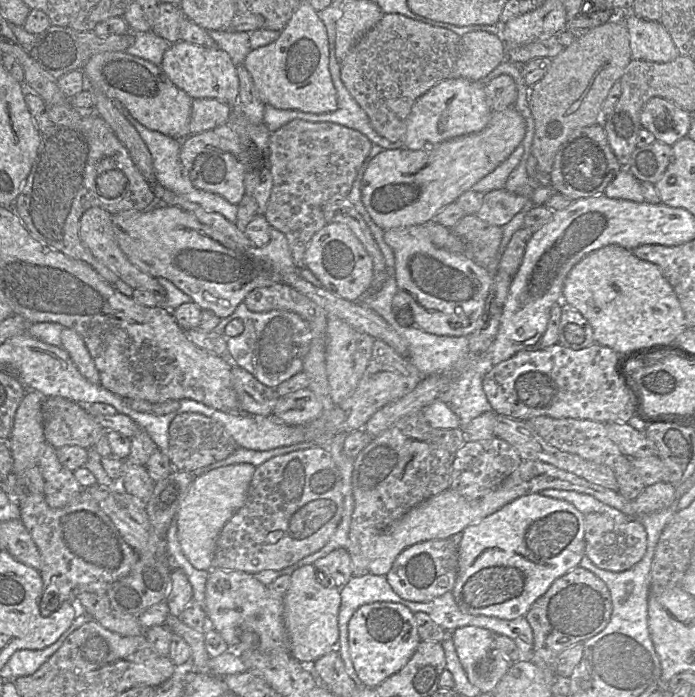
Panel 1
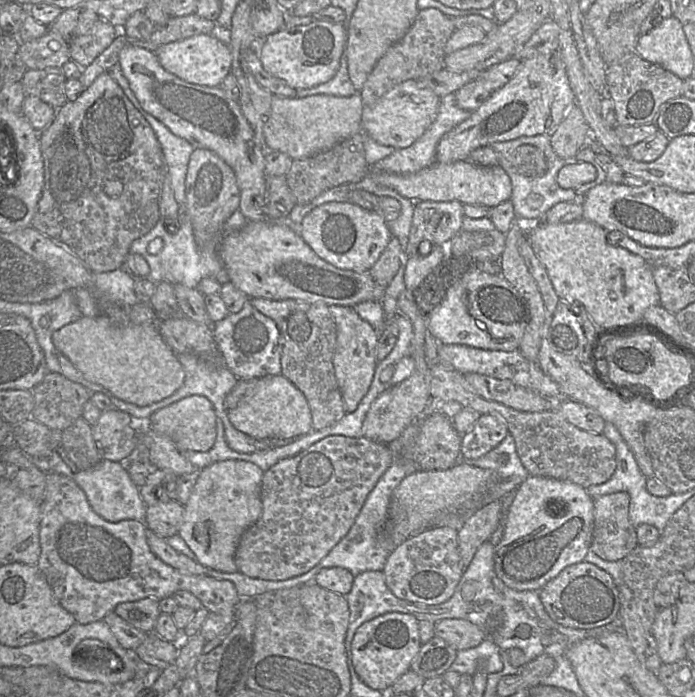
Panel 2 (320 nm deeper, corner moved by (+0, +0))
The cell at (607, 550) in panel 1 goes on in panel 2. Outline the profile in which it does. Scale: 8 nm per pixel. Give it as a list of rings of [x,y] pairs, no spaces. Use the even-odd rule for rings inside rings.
[[[616,492],[593,499],[590,550],[606,561],[622,560],[639,545],[636,528],[629,520],[629,494]]]

